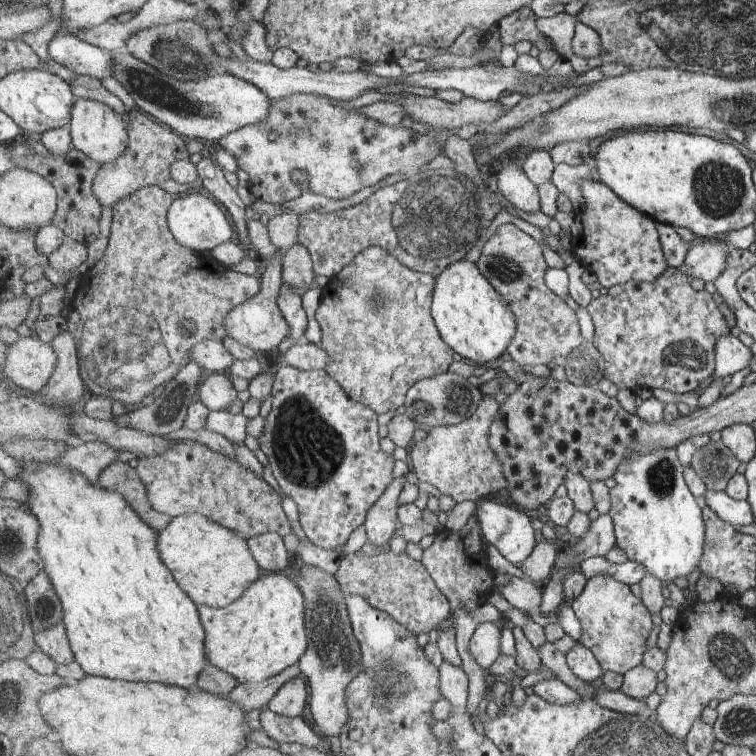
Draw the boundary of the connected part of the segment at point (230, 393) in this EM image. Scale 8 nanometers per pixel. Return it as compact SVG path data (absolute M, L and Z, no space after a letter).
M211 372L200 384L198 394L211 411L226 411L237 400L239 391L223 372Z

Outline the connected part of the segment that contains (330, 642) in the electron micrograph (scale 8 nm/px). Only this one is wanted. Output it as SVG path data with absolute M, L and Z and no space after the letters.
M305 564L296 577L297 584L307 591L306 621L309 646L297 662L310 687L310 710L321 734L337 738L349 720L348 686L361 673L360 642L354 633L342 587L336 574L326 567Z

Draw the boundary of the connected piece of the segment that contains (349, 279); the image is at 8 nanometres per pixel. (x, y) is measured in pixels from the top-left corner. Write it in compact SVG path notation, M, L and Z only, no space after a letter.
M371 246L349 263L323 289L323 300L317 320L323 330L323 348L331 356L326 371L332 375L351 398L365 403L377 414L387 414L406 404L408 390L425 378L446 373L453 364L455 351L445 342L432 314L436 278L428 272L414 271L405 266L385 248Z

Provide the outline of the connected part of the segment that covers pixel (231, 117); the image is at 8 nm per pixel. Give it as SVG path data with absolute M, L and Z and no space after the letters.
M130 51L115 56L113 62L115 62L113 76L129 91L133 100L137 102L137 107L157 120L168 124L185 138L199 138L202 142L213 142L218 145L222 138L234 130L239 130L248 124L265 122L269 118L271 99L258 86L239 78L239 76L214 72L206 79L196 81L176 79L133 56Z

